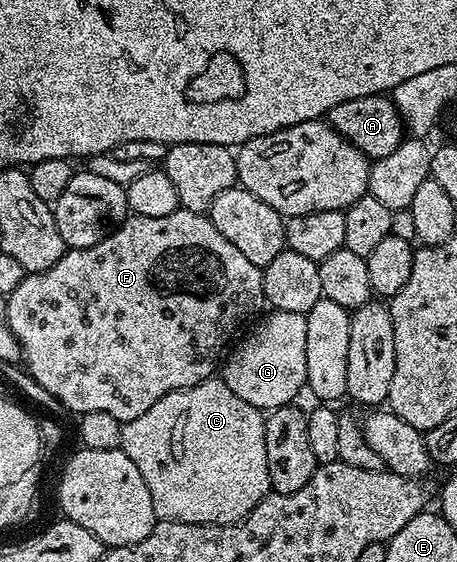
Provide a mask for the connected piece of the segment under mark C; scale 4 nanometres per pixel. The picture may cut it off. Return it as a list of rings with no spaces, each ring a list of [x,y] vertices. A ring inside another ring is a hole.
[[[223,379],[203,380],[198,386],[158,398],[146,414],[127,421],[122,430],[120,447],[126,458],[138,466],[138,474],[150,490],[157,520],[177,520],[191,524],[232,524],[248,515],[261,498],[268,495],[266,466],[265,413],[250,406],[224,385]]]

